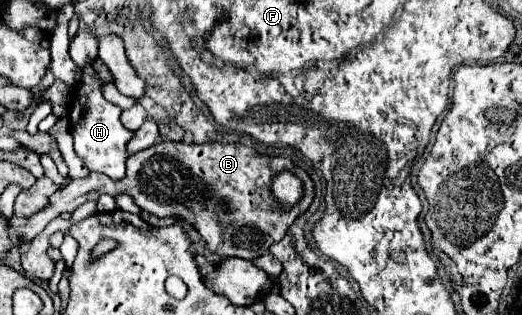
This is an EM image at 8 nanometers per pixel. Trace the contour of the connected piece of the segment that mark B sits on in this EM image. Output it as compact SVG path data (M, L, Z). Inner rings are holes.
M161 141L131 155L127 161L127 175L119 181L113 181L101 173L89 173L83 179L73 179L67 187L59 189L51 197L51 203L43 211L29 217L25 225L17 227L17 233L23 237L23 243L29 243L51 219L59 217L63 211L73 213L79 205L97 201L103 193L111 197L129 193L141 209L157 217L177 215L179 219L189 221L203 235L207 247L223 259L241 257L253 261L265 255L275 241L283 239L291 223L309 209L315 191L313 185L309 185L307 173L293 165L289 157L273 159L259 155L255 149L245 147L243 143L213 141L203 145L187 145L181 141ZM279 169L295 171L305 183L305 197L291 211L281 211L271 193L267 193L271 173L277 173Z

